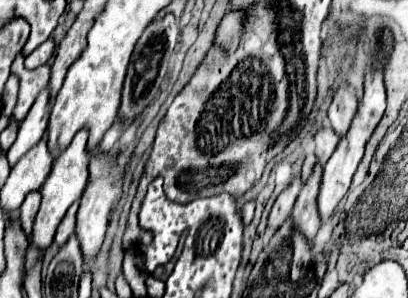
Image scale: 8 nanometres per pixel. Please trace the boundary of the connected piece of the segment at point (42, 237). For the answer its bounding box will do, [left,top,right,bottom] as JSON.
[32,129,92,249]

